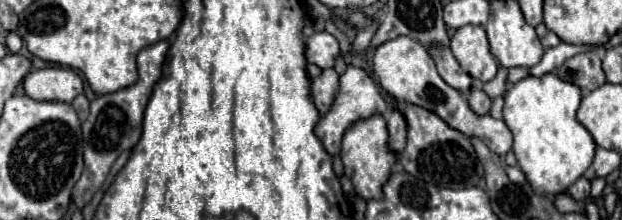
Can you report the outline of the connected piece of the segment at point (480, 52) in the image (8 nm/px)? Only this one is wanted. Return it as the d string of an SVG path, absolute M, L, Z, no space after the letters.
M467 25L457 29L449 39L449 47L459 61L461 69L477 81L491 81L497 73L497 61L489 51L485 29L479 25Z

